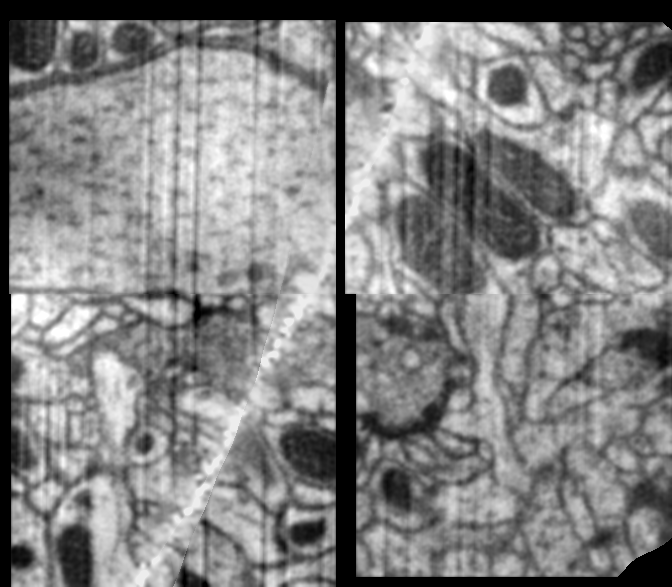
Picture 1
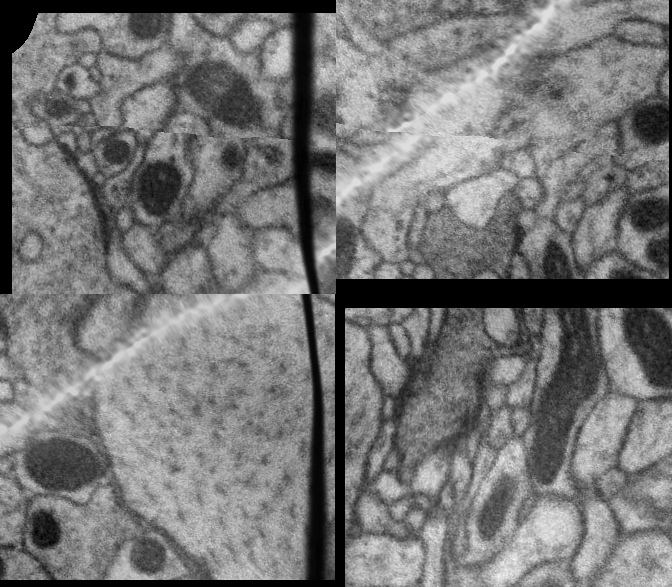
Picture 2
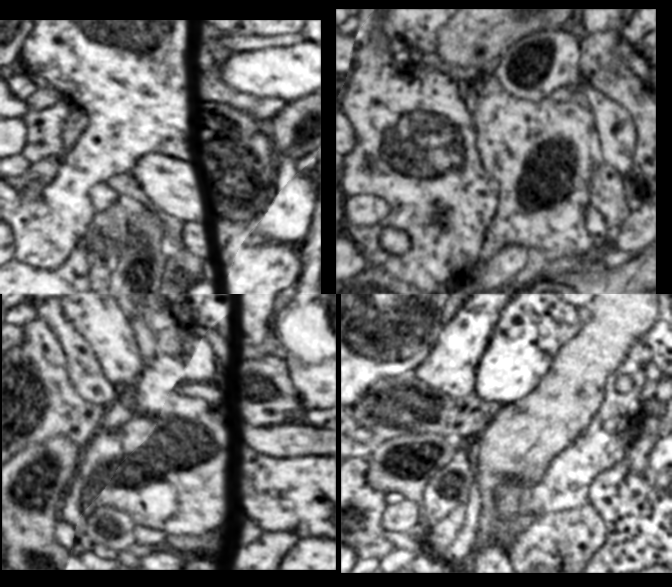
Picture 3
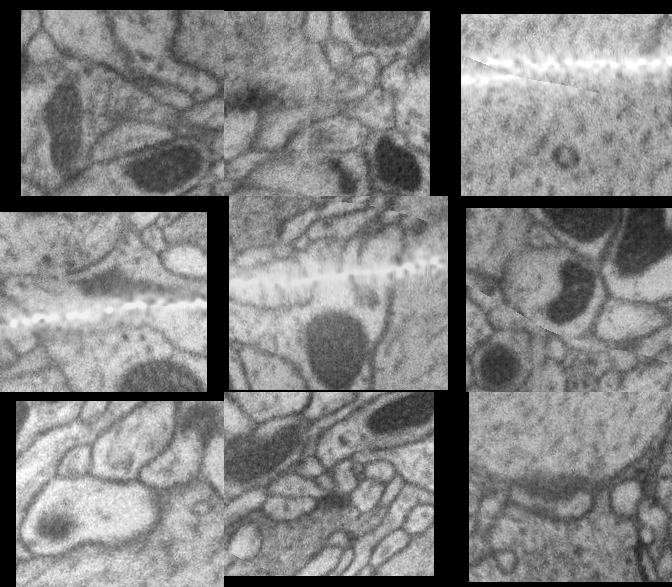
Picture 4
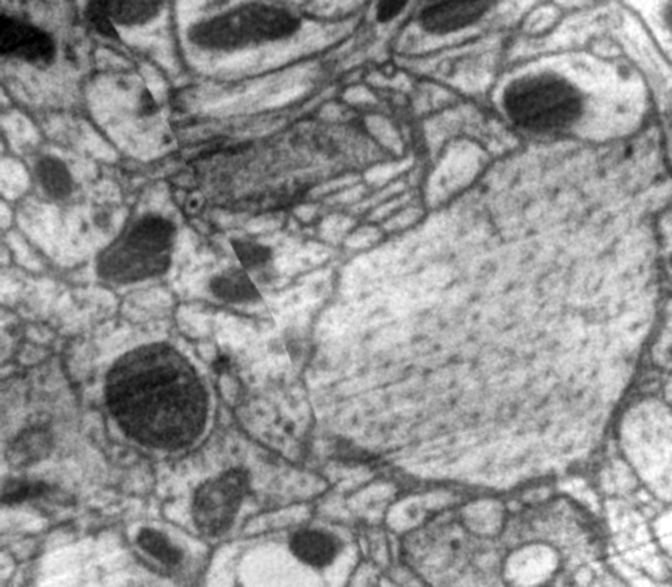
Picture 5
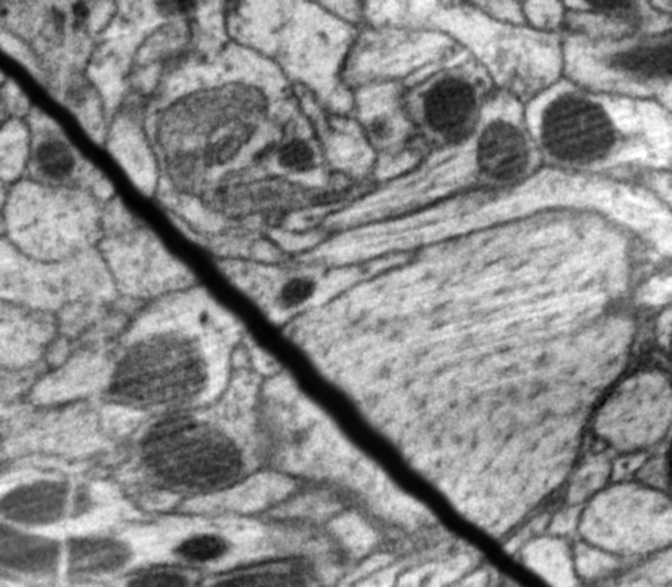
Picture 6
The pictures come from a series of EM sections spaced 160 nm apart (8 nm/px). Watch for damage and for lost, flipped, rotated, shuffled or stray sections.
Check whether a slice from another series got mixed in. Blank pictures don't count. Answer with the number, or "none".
3

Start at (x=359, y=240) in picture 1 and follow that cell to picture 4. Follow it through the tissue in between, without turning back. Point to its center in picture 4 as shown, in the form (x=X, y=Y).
(x=332, y=350)

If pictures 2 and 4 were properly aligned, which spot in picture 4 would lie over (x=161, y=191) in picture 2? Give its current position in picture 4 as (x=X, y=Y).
(x=196, y=163)

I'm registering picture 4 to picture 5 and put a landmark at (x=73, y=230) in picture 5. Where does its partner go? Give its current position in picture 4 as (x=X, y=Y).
(x=41, y=248)

